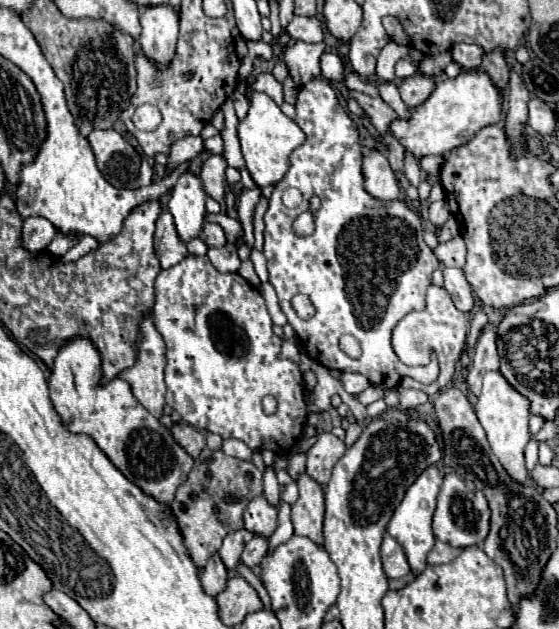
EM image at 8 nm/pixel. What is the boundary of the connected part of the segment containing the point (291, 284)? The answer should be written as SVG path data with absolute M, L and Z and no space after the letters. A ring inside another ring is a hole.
M314 77L308 83L298 87L296 95L296 123L306 133L306 143L300 145L290 157L290 171L286 177L276 183L268 211L264 215L264 257L268 261L270 285L278 293L280 309L288 317L288 323L294 327L298 337L302 339L308 355L328 369L340 369L350 373L362 373L370 379L372 385L382 389L398 387L404 375L410 375L422 383L432 383L438 377L438 361L432 357L432 363L426 367L406 367L394 353L390 337L396 323L408 315L410 311L422 311L426 305L426 289L432 285L432 273L440 267L432 249L424 243L424 227L422 217L412 211L404 201L380 201L372 197L364 189L362 177L362 145L358 137L358 127L338 103L338 97L326 79ZM294 187L300 189L304 201L296 209L288 209L282 203L284 189ZM318 195L322 201L320 211L312 213L314 217L314 233L308 237L300 237L294 233L292 225L296 217L308 211L308 199ZM304 293L310 297L316 313L312 319L300 319L292 307L292 297ZM342 335L354 335L362 347L360 359L350 359L338 347Z

